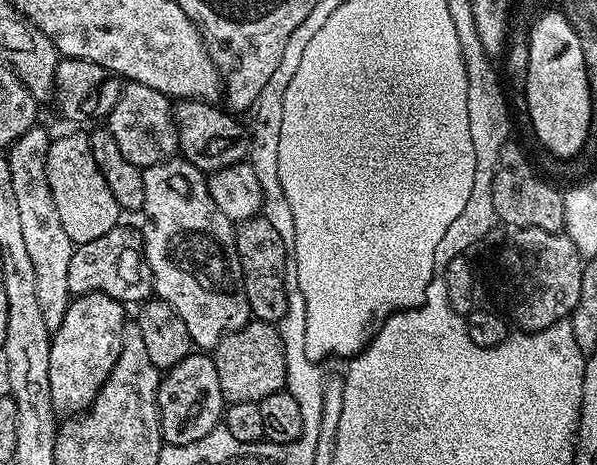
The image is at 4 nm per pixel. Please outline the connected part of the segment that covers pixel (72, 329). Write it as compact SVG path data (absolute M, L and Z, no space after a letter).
M100 291L76 295L68 302L61 325L52 334L49 349L49 393L60 416L69 417L90 407L105 385L109 373L113 373L113 365L117 365L117 357L121 357L123 332L129 322L129 316L123 311L126 311L124 304Z

